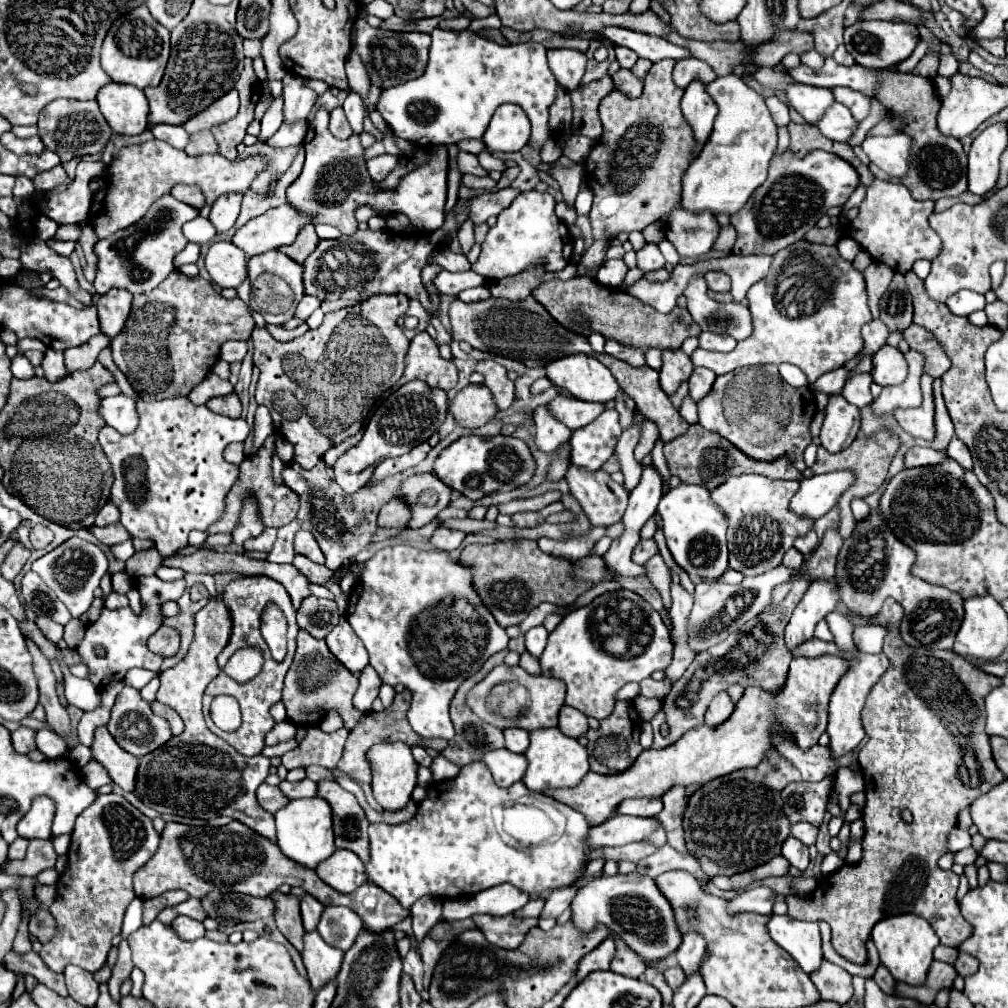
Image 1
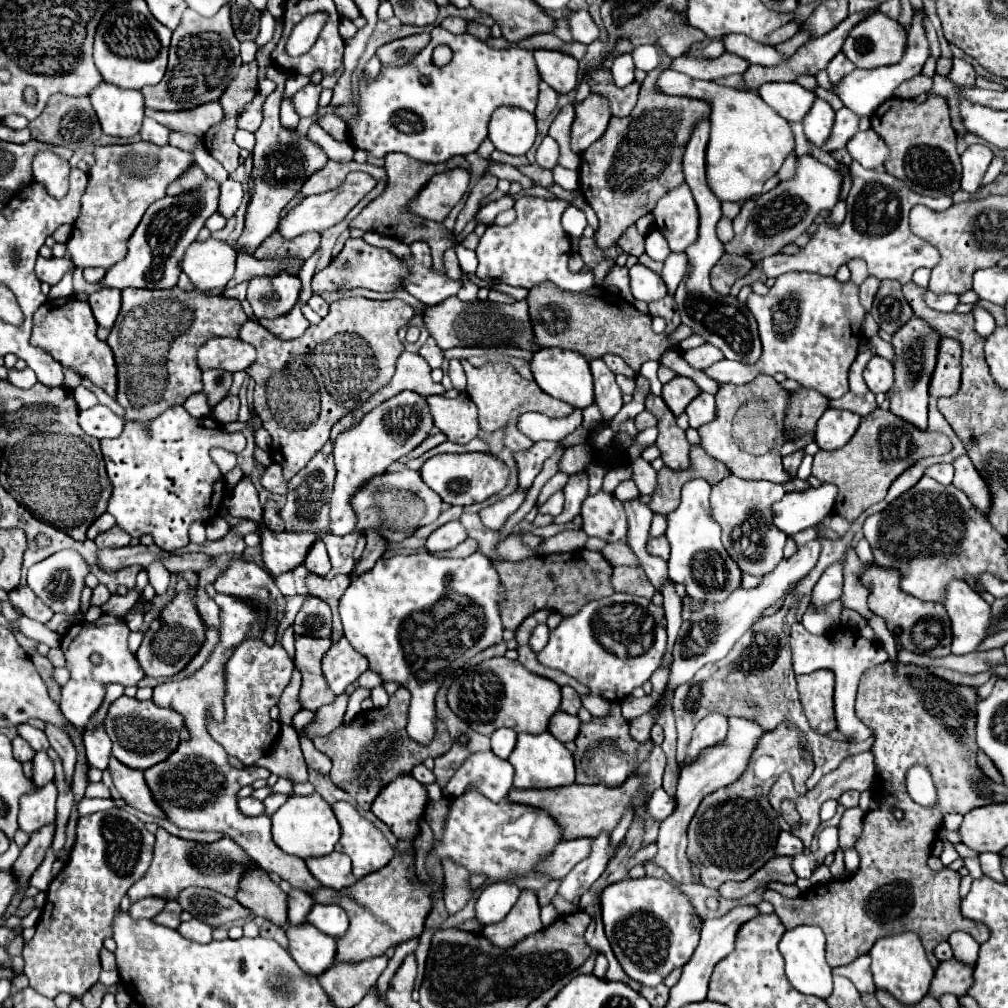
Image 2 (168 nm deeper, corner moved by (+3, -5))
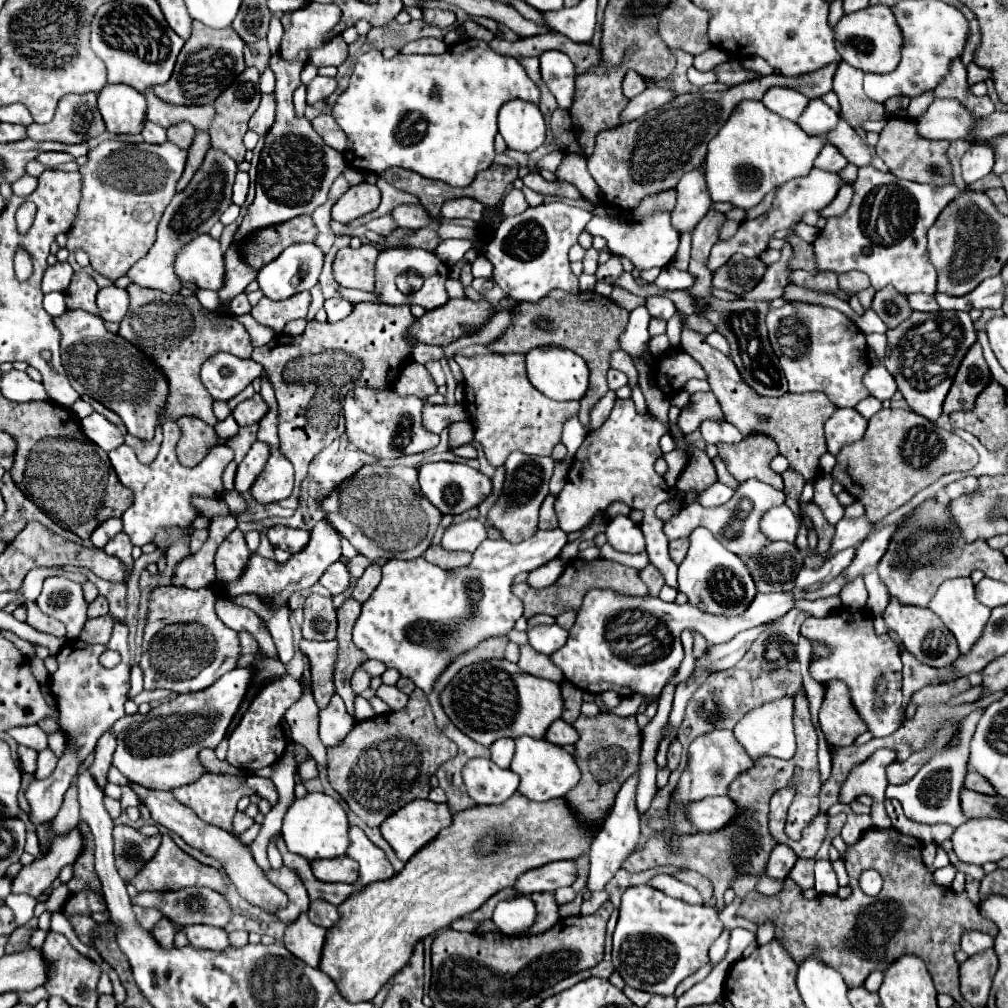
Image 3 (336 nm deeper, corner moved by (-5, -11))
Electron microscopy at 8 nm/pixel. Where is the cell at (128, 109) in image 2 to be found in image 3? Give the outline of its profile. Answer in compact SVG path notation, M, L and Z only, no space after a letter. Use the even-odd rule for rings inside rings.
M104 85L98 93L98 109L106 129L116 135L134 135L146 121L146 97L128 85Z

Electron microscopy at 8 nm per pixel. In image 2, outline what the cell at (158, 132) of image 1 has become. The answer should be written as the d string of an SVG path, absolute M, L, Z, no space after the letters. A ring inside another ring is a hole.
M144 117L144 123L142 123L142 129L140 129L140 135L144 141L150 141L150 143L156 143L156 145L166 145L168 143L168 129L162 127L158 121L150 119L150 117Z

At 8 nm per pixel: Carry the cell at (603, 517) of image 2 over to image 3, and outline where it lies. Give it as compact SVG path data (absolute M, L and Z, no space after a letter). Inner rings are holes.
M616 515L606 523L606 537L608 543L616 551L624 553L638 553L644 551L644 535L640 527L626 515Z

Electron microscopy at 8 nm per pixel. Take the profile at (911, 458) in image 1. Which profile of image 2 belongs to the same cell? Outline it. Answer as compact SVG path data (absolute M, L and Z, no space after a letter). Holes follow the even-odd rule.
M932 465L926 469L926 475L936 479L938 483L942 485L950 485L952 483L952 477L954 477L954 467L952 465Z

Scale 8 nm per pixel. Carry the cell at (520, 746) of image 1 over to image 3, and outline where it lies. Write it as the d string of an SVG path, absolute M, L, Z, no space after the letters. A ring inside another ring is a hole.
M502 737L502 739L498 739L498 741L492 743L490 751L492 751L492 761L494 763L498 763L500 767L510 767L512 757L514 757L514 751L516 751L514 739Z

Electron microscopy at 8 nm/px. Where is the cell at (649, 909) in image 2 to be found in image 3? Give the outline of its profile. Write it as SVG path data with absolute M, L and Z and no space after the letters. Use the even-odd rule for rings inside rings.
M636 885L622 895L612 961L626 985L646 993L672 995L682 979L708 963L708 949L722 929L724 925L712 907L686 903L650 885Z

